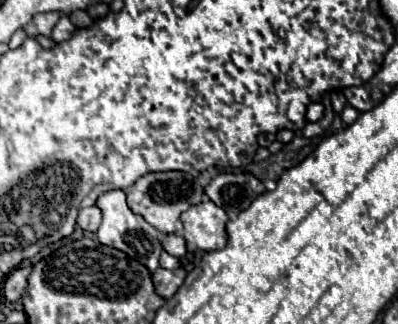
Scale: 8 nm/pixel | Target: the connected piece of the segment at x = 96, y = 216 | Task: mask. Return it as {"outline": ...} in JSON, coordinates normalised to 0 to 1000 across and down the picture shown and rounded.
{"outline":[[[226,636],[226,642],[206,642],[201,667],[196,667],[196,691],[221,710],[221,716],[241,716],[256,679],[256,654],[246,636]]]}

